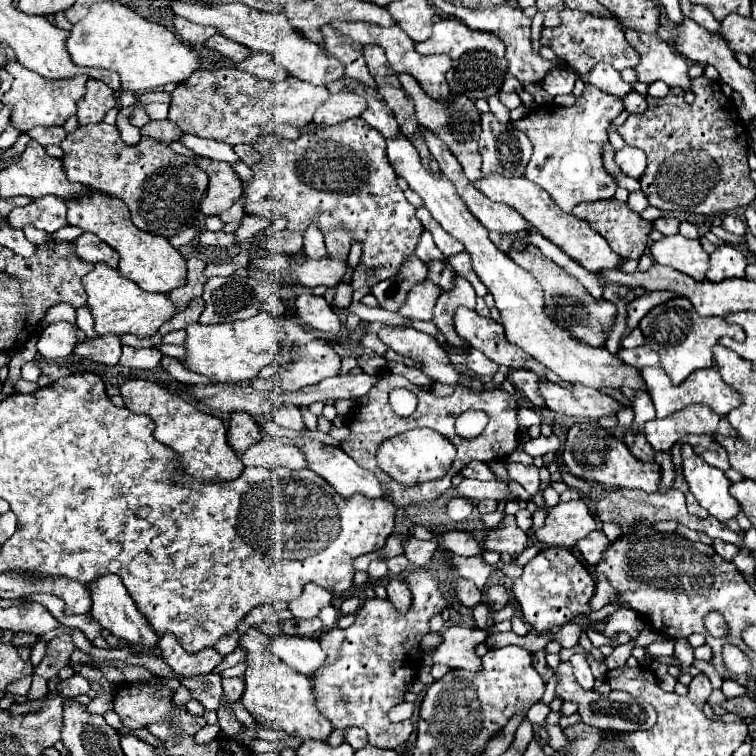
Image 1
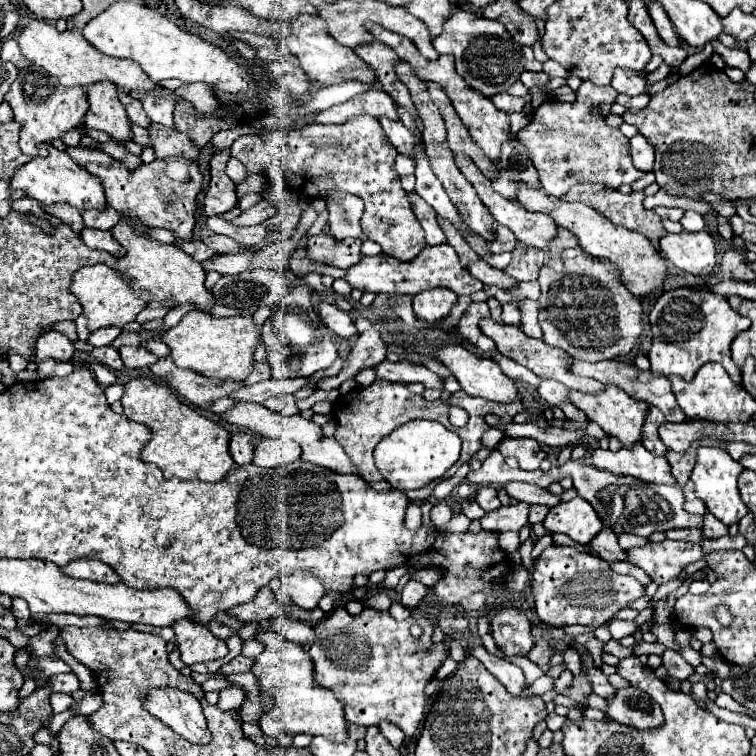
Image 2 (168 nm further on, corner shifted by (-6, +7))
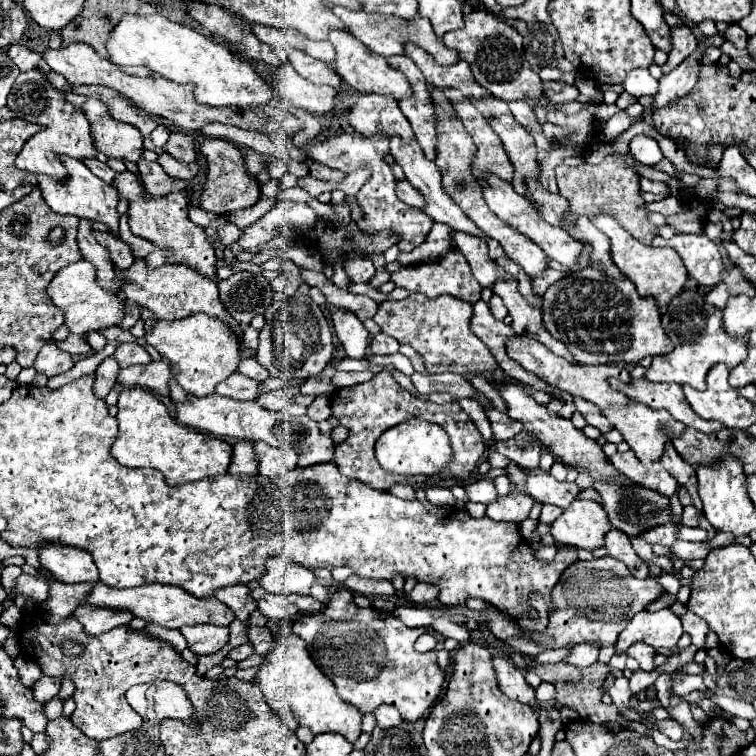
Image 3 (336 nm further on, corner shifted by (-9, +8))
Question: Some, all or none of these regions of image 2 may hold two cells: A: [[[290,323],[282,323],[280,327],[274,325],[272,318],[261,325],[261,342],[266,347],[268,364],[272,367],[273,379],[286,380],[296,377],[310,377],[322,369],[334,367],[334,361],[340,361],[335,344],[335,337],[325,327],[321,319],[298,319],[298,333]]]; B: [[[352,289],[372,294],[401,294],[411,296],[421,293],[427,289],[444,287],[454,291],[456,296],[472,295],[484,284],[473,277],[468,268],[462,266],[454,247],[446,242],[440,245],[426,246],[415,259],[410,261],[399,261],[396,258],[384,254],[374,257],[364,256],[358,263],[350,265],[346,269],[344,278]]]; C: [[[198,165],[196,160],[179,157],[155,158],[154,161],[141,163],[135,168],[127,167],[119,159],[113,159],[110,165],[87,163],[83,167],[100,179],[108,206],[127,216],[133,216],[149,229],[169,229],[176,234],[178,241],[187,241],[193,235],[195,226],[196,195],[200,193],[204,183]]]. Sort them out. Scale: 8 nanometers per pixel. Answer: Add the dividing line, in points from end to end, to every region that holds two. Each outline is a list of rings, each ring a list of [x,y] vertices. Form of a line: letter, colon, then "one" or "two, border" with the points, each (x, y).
A: one
B: one
C: one

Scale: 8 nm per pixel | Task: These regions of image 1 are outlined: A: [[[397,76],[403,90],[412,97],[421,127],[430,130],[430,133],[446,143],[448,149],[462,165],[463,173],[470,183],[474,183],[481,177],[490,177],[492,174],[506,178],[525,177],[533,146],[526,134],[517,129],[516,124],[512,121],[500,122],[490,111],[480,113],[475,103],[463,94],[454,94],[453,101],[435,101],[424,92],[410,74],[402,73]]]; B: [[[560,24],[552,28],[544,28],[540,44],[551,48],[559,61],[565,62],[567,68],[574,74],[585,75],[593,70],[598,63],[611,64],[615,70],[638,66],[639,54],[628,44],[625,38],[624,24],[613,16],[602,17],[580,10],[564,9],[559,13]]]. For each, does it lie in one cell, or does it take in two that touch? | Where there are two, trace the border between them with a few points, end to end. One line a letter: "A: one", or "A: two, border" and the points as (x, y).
A: two, border (481, 113), (477, 140), (478, 153), (482, 161), (481, 176)
B: one

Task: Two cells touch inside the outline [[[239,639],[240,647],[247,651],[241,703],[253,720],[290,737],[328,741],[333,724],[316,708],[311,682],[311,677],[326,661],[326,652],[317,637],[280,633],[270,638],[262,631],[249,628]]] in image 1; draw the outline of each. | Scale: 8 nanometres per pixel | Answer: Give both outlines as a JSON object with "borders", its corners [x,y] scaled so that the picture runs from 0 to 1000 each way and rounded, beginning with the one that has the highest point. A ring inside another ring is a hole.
{"borders":[[[[329,831],[316,845],[317,856],[327,861],[327,882],[321,896],[324,911],[319,930],[335,952],[384,975],[434,980],[440,958],[417,934],[411,896],[393,890],[372,870],[364,869],[356,860],[360,844],[347,835]]],[[[370,837],[360,844],[356,860],[380,881],[406,896],[414,896],[431,874],[431,862],[426,860],[419,843],[378,841]]]]}

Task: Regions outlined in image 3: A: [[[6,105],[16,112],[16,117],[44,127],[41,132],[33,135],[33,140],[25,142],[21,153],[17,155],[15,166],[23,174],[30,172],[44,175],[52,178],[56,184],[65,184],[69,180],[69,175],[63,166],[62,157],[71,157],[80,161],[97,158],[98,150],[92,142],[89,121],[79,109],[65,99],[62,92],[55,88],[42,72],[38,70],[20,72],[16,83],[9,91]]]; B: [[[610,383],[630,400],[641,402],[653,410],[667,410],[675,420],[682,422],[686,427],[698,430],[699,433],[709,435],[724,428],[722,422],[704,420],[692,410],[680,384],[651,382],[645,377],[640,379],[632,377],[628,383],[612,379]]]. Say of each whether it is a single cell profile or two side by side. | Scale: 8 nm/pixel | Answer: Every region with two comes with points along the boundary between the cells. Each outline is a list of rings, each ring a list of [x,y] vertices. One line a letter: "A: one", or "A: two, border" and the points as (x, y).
A: one
B: one

